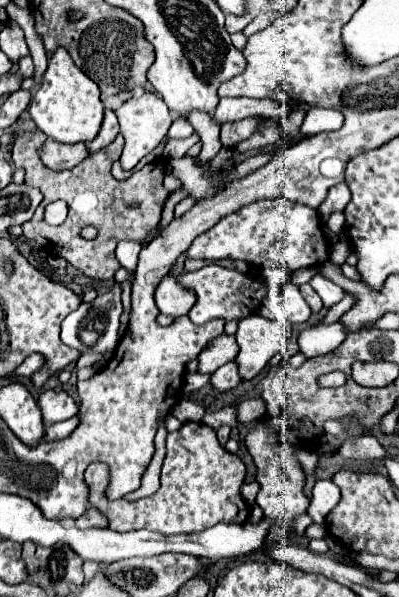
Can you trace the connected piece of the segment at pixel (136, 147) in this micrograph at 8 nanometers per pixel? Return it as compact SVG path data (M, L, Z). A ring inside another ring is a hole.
M145 92L139 98L127 100L119 110L115 110L115 114L117 114L119 124L121 124L121 134L125 136L125 148L123 148L123 154L121 154L119 162L125 170L133 170L137 166L137 162L143 156L147 156L167 136L167 130L173 122L173 116L155 92Z

